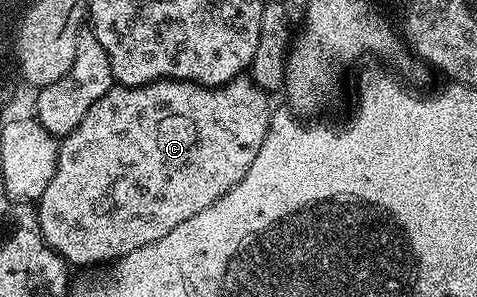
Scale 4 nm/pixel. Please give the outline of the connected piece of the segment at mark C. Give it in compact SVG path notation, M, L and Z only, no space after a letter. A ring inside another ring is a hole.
M246 74L221 84L219 88L206 88L203 84L192 83L191 80L154 80L151 84L141 84L135 88L110 88L108 94L97 100L92 110L88 110L88 114L84 114L80 126L61 137L56 174L52 174L52 182L48 182L44 194L36 201L38 225L44 242L54 252L61 254L67 265L75 266L74 264L100 264L104 260L117 262L132 250L148 246L156 242L156 238L164 238L164 234L168 234L168 230L176 230L180 222L188 222L188 218L208 210L208 206L228 194L228 190L232 190L232 186L239 184L244 174L248 174L248 166L252 166L256 154L260 154L260 146L264 146L264 138L270 129L270 100L267 92Z

